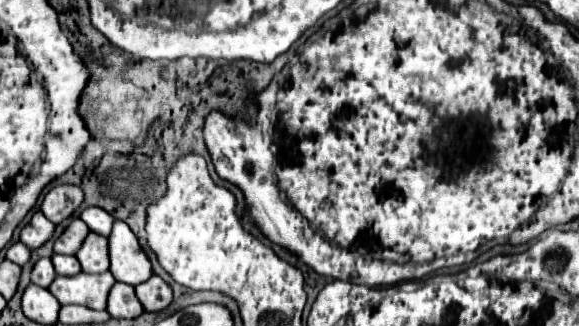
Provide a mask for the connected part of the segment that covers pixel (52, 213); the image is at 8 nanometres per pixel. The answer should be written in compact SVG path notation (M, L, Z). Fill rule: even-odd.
M61 184L55 186L47 192L43 204L41 204L41 212L53 222L53 224L61 224L63 220L67 220L79 206L83 204L83 190L79 186L71 186L71 184Z

